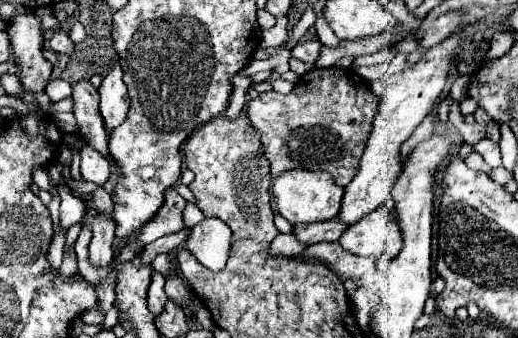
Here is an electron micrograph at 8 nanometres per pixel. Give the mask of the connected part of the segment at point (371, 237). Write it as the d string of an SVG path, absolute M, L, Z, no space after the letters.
M379 206L361 218L361 222L349 226L337 242L351 254L373 258L379 258L383 254L397 256L403 246L397 220L389 216L389 208L385 206Z

